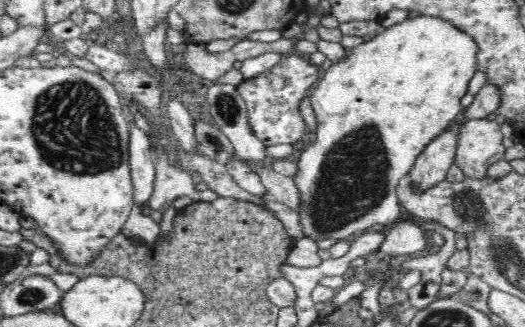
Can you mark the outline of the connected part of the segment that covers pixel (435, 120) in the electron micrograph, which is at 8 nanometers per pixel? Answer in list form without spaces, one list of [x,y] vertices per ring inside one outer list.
[[[410,16],[401,23],[386,27],[378,34],[374,34],[371,40],[349,48],[345,51],[344,58],[323,70],[319,79],[308,92],[310,106],[312,106],[314,118],[318,122],[316,130],[314,130],[314,138],[310,142],[306,142],[302,150],[298,150],[298,158],[294,160],[296,172],[290,178],[293,186],[297,188],[297,194],[299,194],[299,203],[295,211],[297,212],[298,222],[300,222],[300,230],[302,230],[302,234],[306,238],[310,238],[314,242],[320,242],[320,240],[349,240],[356,235],[369,231],[369,228],[376,226],[376,224],[384,224],[387,227],[395,222],[400,212],[397,193],[399,182],[406,178],[416,157],[424,150],[424,147],[446,131],[449,128],[449,123],[455,121],[456,116],[461,112],[463,107],[460,100],[466,95],[468,84],[470,84],[472,76],[476,73],[474,68],[476,49],[473,40],[467,34],[459,32],[445,20],[428,16]]]

